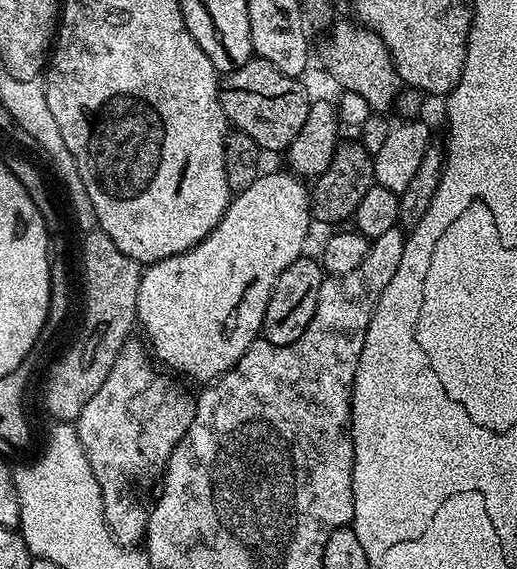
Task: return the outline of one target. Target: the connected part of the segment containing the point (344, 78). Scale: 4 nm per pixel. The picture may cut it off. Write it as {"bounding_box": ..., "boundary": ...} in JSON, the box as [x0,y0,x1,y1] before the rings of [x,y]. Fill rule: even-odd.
{"bounding_box":[322,21,400,113],"boundary":[[[357,21],[336,24],[322,47],[322,63],[327,73],[344,90],[359,95],[371,107],[371,112],[386,113],[390,106],[395,106],[400,95],[398,70],[388,45],[384,45],[382,38],[371,27]]]}

